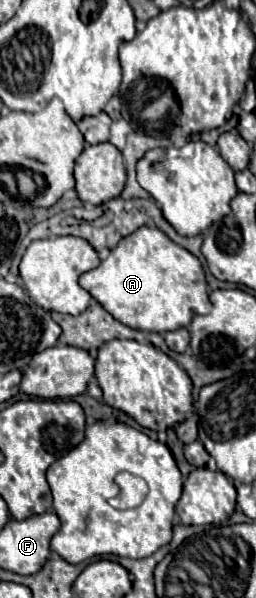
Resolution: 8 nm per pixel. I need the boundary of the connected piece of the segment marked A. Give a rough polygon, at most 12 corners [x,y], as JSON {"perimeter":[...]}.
{"perimeter":[[157,226],[125,236],[79,284],[121,324],[193,318],[197,256]]}

